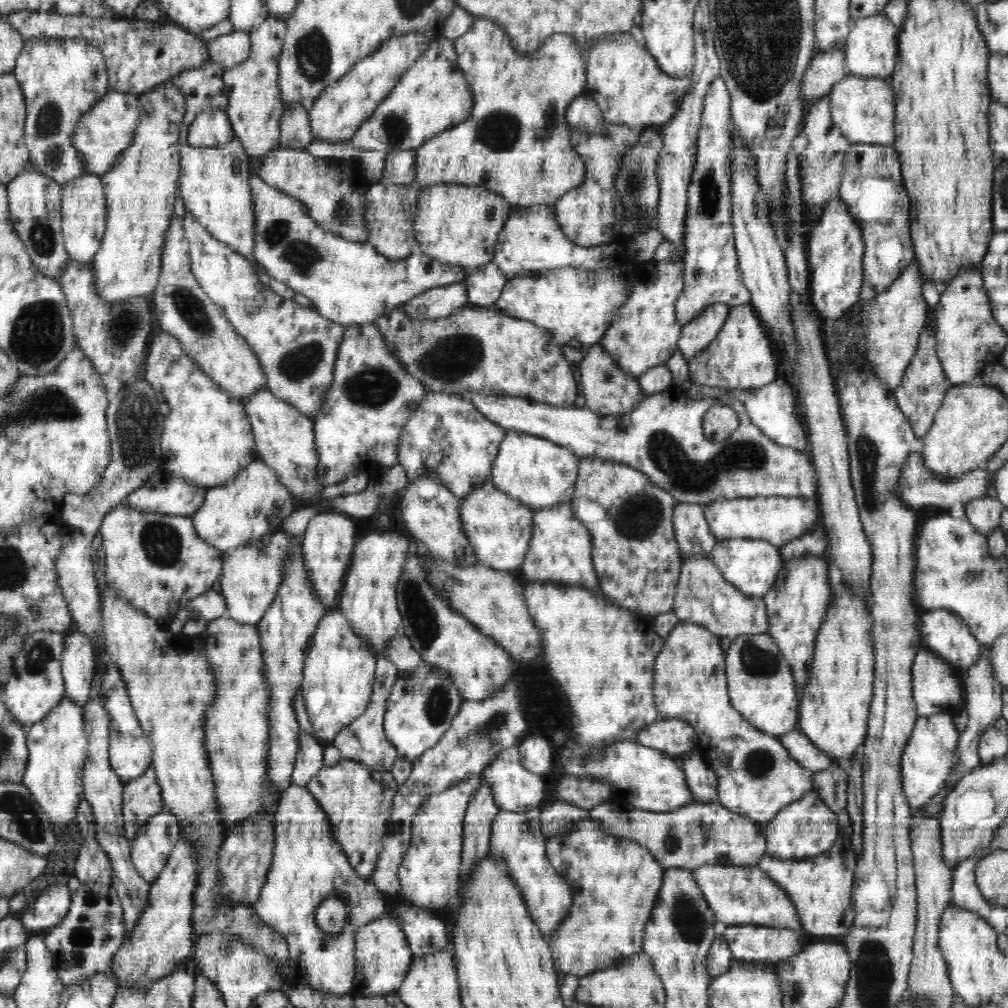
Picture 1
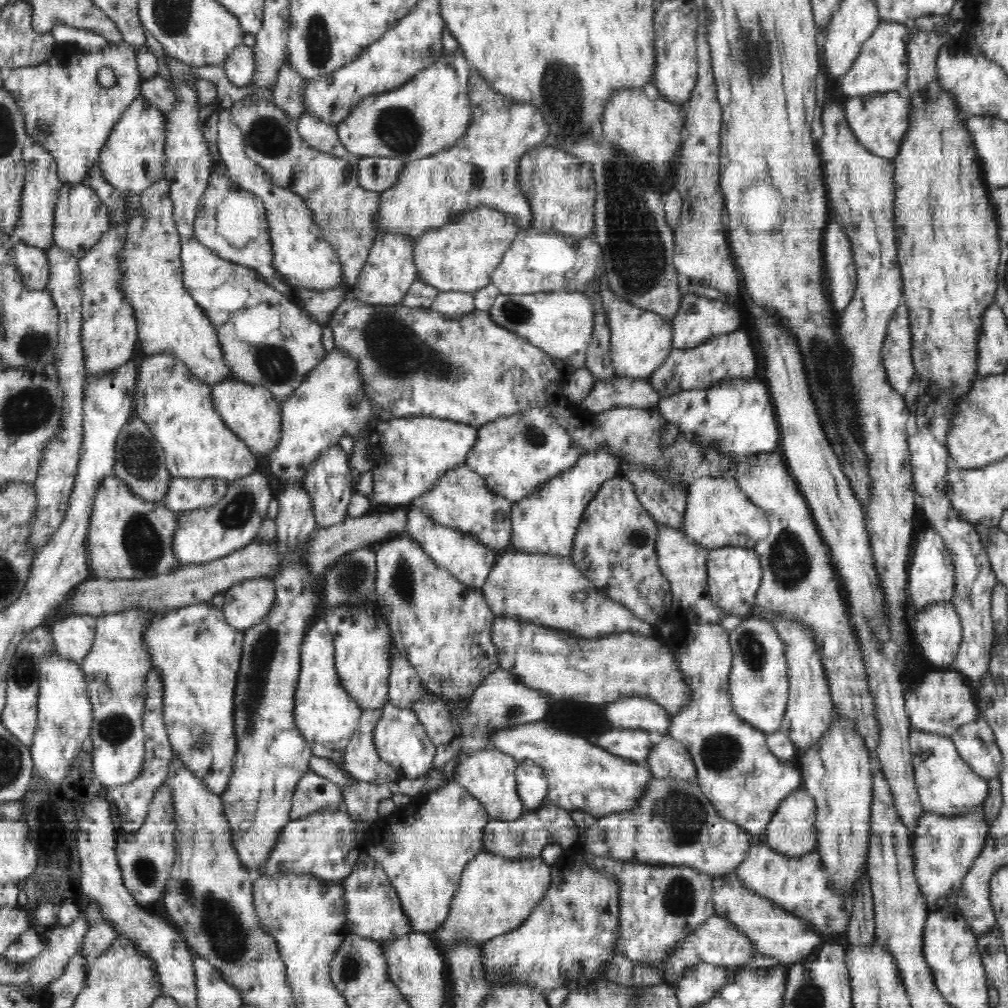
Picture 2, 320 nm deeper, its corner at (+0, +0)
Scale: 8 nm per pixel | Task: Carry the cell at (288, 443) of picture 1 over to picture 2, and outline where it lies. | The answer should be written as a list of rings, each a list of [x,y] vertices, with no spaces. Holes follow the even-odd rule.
[[[234,379],[217,382],[211,387],[214,408],[223,423],[249,446],[254,456],[268,456],[268,452],[272,454],[279,443],[281,433],[280,400],[274,398],[263,386]]]

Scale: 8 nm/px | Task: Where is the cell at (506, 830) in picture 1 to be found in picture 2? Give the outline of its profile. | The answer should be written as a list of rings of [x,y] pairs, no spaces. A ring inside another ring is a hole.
[[[480,851],[466,866],[461,874],[458,890],[454,893],[448,916],[435,930],[437,943],[444,957],[448,950],[452,950],[455,941],[470,941],[470,943],[484,944],[486,941],[506,935],[518,928],[531,915],[533,908],[548,892],[551,883],[551,865],[546,864],[539,856],[533,858],[504,858],[497,854]]]

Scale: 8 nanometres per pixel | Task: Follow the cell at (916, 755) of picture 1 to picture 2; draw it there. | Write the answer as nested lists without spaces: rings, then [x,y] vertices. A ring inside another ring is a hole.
[[[922,730],[910,732],[909,743],[917,794],[925,812],[942,816],[968,814],[970,808],[980,806],[988,797],[988,781],[978,776],[958,754],[951,737]]]

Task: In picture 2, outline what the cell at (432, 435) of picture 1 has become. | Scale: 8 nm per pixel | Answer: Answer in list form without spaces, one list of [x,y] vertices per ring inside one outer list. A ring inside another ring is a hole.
[[[410,414],[389,421],[381,419],[370,432],[369,443],[380,452],[384,460],[389,458],[389,461],[384,466],[371,468],[374,482],[370,499],[403,507],[414,498],[427,493],[445,472],[464,465],[476,439],[477,428],[444,418]]]

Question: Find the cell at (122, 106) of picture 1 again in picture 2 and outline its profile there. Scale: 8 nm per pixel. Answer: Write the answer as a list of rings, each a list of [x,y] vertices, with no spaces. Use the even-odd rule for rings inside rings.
[[[141,95],[116,122],[104,148],[100,150],[100,168],[104,179],[114,188],[132,196],[141,195],[163,178],[165,165],[166,118]]]

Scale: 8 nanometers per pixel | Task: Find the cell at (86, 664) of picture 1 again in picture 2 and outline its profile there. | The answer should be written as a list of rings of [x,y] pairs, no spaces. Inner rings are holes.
[[[68,613],[52,624],[54,650],[63,660],[82,664],[93,647],[98,617],[86,613]]]

